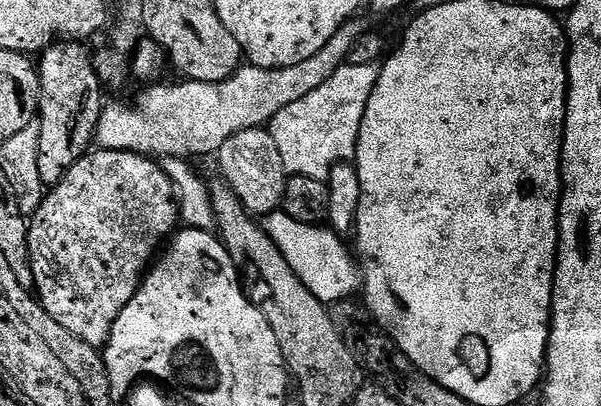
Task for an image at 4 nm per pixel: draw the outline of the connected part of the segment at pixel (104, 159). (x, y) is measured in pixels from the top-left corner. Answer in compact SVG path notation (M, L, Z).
M98 148L93 152L88 152L76 164L72 164L72 168L68 168L68 172L43 197L40 208L29 219L28 225L30 235L26 239L30 249L30 267L32 268L34 290L38 301L42 303L42 307L46 309L48 316L52 316L52 320L56 320L56 324L68 328L68 332L72 332L72 336L84 340L84 344L102 348L110 339L110 333L120 316L120 312L124 312L128 300L132 300L132 296L136 296L143 277L147 273L148 267L155 261L160 247L179 229L180 219L178 200L174 197L172 180L162 171L161 165L153 157L133 154L132 151L112 151Z

